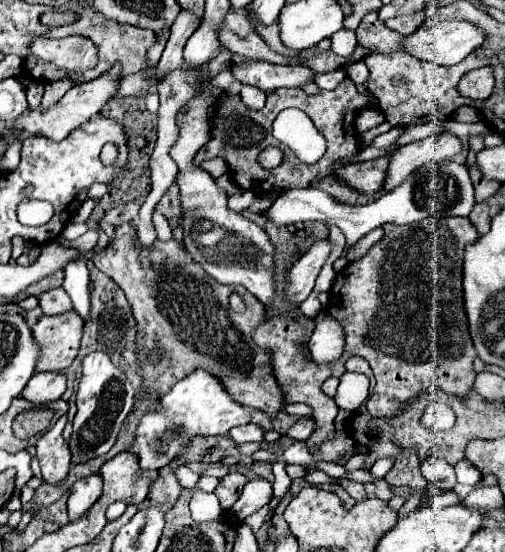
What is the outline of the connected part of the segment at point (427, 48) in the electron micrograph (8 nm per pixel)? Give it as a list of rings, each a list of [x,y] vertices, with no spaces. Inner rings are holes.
[[[431,17],[413,35],[405,37],[403,45],[409,55],[421,61],[431,61],[437,65],[457,65],[465,59],[465,55],[471,55],[483,43],[485,43],[485,31],[479,25],[471,21],[441,21]]]

